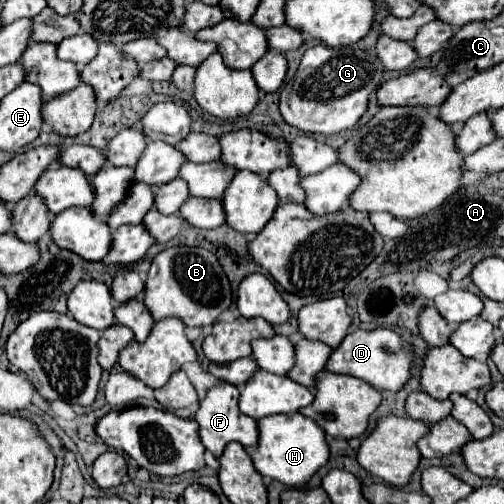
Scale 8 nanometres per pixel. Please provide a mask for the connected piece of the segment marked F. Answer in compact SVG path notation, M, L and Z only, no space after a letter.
M217 383L215 387L211 387L205 395L205 399L201 399L199 409L195 413L195 421L199 425L199 437L205 449L209 449L215 457L219 457L225 449L227 443L237 441L243 447L247 445L255 445L257 443L257 421L253 417L247 417L239 411L237 407L237 397L239 397L239 389L231 383Z

